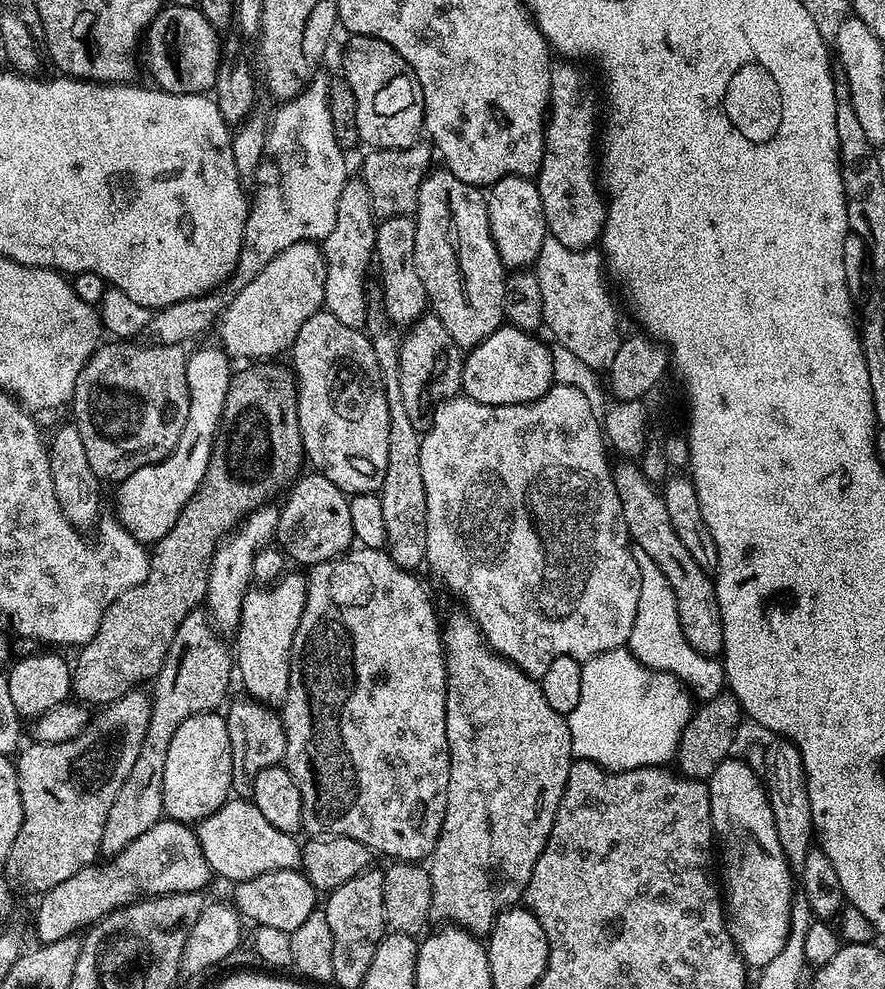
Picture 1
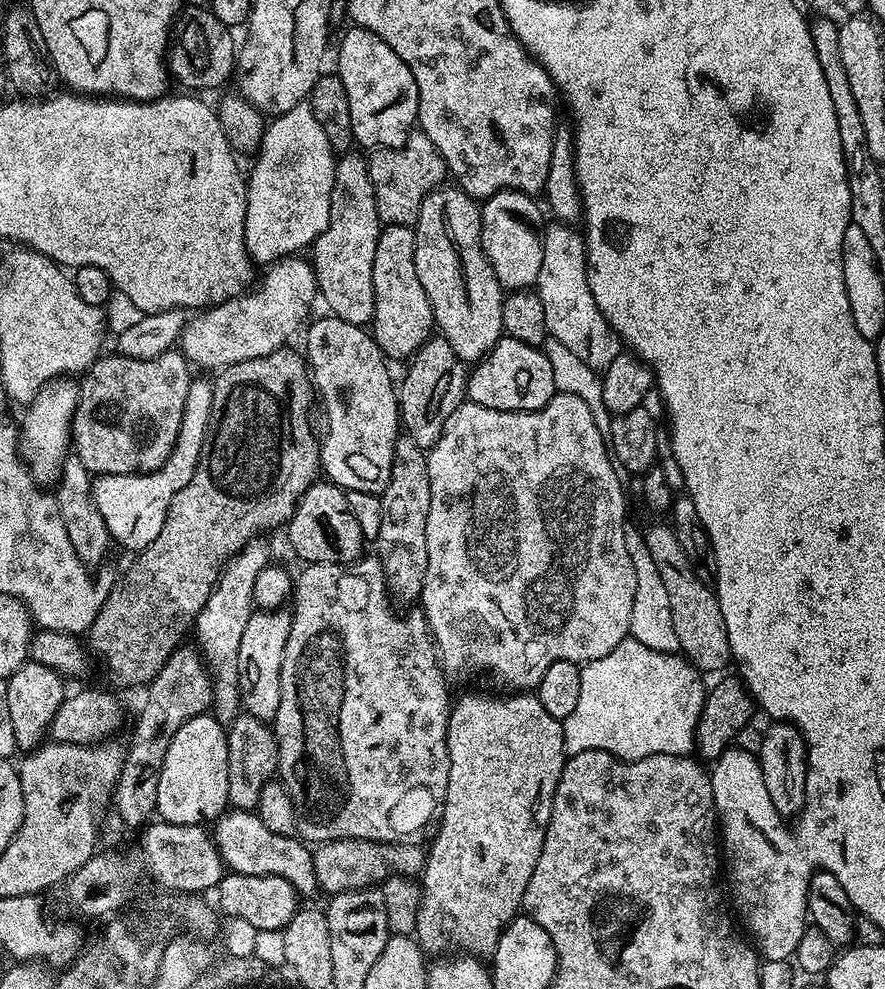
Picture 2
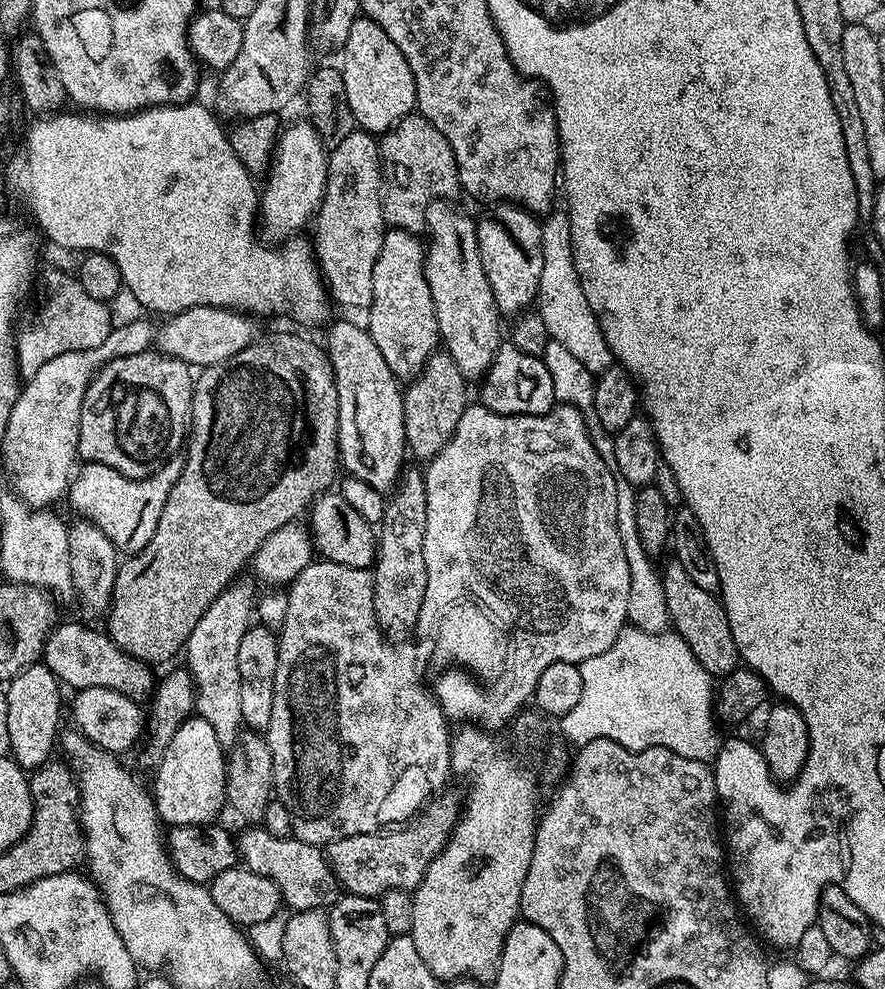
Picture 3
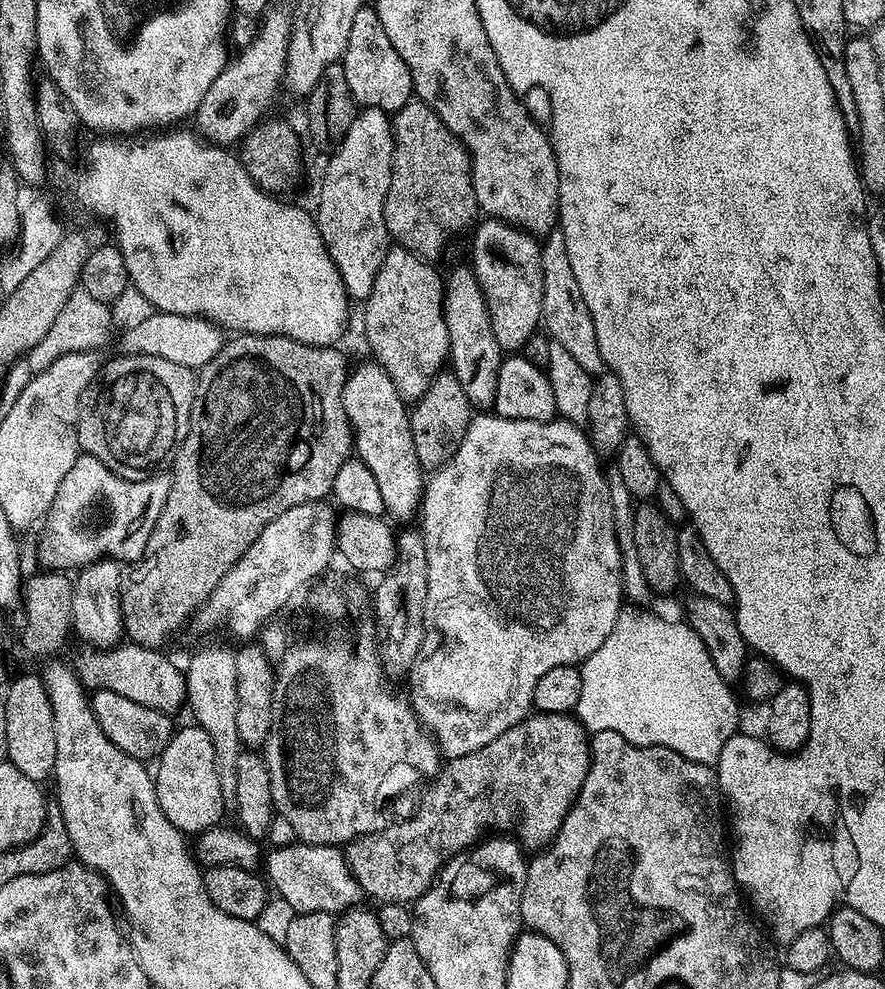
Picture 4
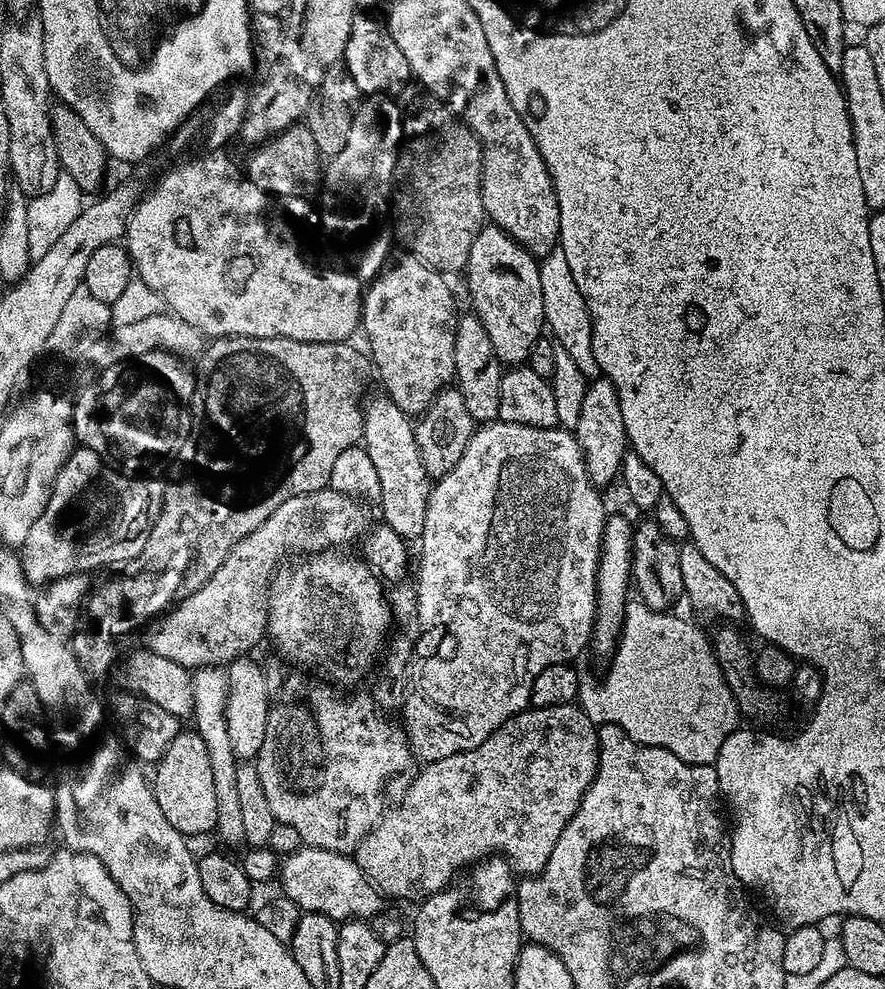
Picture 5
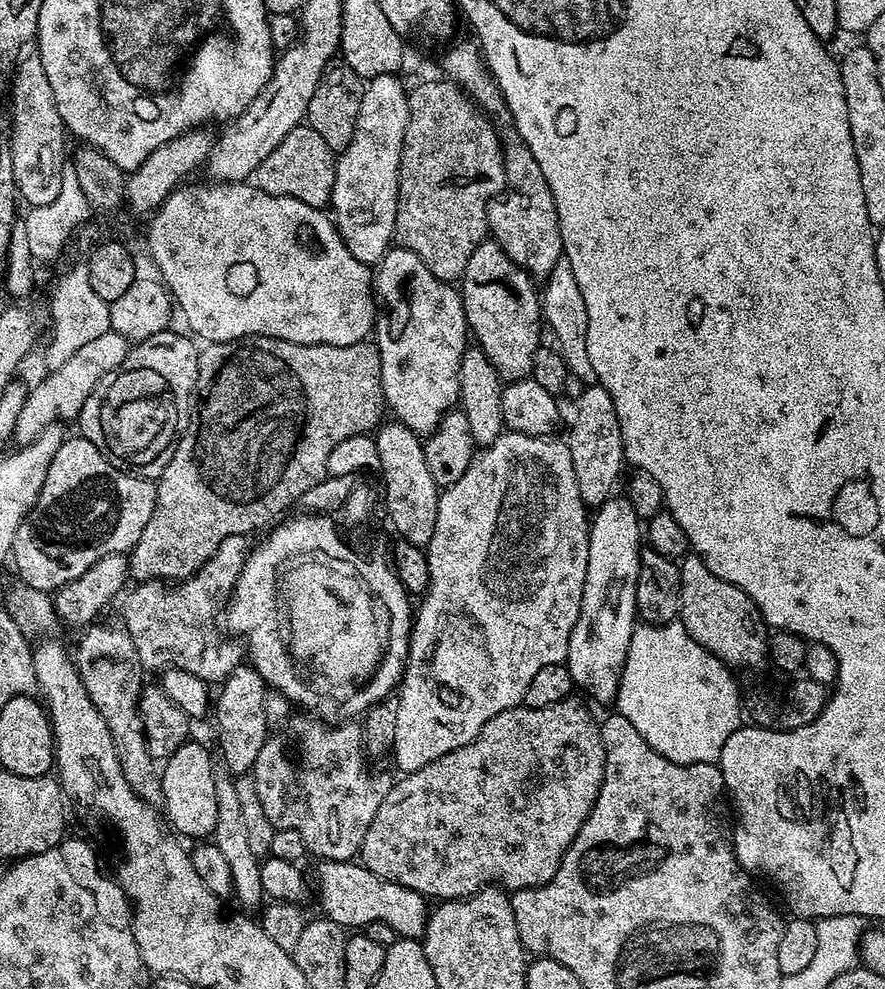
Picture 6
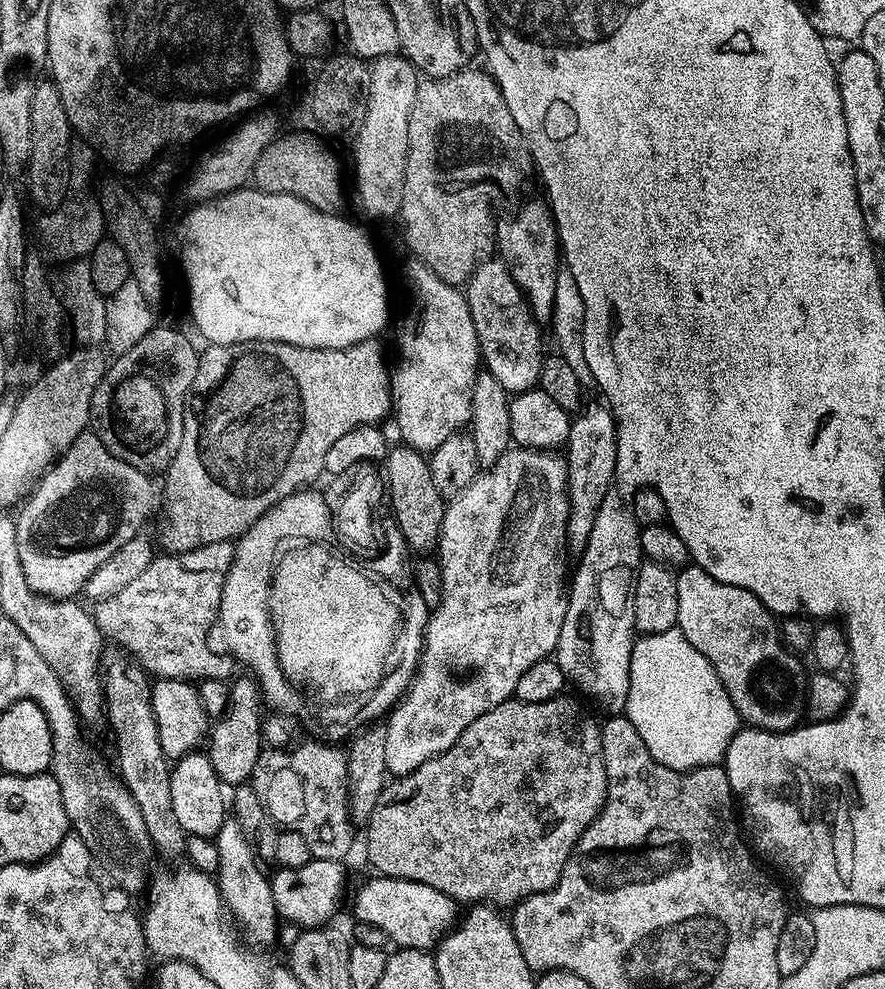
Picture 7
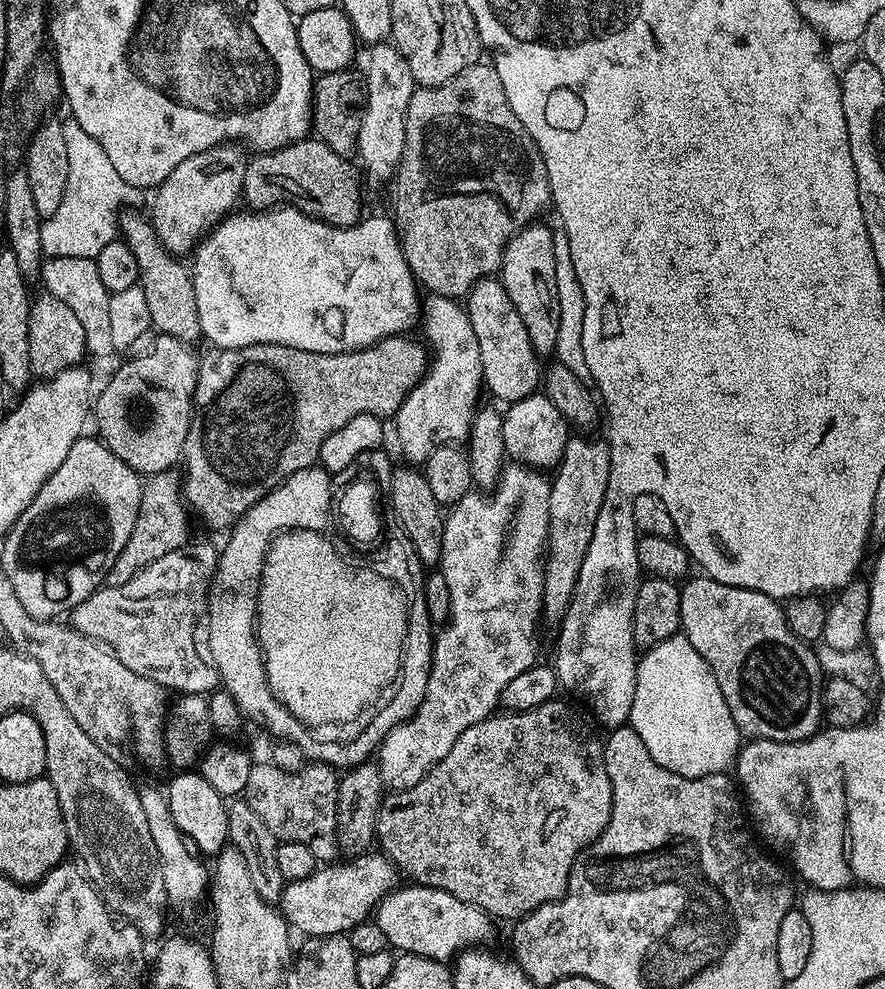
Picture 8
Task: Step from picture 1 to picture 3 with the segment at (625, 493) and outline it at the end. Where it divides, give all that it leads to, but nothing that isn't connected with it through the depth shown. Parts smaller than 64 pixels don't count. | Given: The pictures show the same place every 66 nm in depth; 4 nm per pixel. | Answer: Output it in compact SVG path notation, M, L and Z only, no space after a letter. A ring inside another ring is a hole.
M674 558L662 568L662 579L671 627L686 642L686 646L694 650L694 658L702 662L702 670L709 672L713 678L723 678L733 672L738 667L740 652L734 646L734 634L730 634L730 622L719 595L702 590L702 586L696 585Z

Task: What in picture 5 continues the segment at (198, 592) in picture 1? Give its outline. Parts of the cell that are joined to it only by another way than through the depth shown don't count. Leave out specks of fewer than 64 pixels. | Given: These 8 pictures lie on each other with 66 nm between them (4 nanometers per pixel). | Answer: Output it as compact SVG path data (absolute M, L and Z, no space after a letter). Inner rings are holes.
M225 336L213 339L199 353L200 365L194 368L196 389L192 391L192 426L179 445L178 459L175 461L174 471L171 473L172 481L170 479L167 481L164 501L158 518L146 538L146 546L142 546L142 554L138 554L133 560L127 561L123 565L124 577L119 577L118 580L120 589L124 591L127 611L135 619L137 616L138 619L147 621L149 618L159 617L172 605L184 600L190 594L194 594L194 590L206 586L206 582L210 582L214 570L218 570L218 566L222 566L222 562L226 562L226 554L230 554L230 550L235 544L242 542L242 538L246 538L246 534L258 530L258 526L262 526L262 522L266 522L266 518L270 518L270 514L274 514L274 510L278 510L278 506L282 506L282 502L287 502L290 498L303 492L313 492L319 488L328 487L330 470L334 470L334 461L338 458L338 454L342 454L342 450L347 448L357 447L364 438L362 404L352 404L352 400L344 400L344 396L356 396L361 401L365 399L368 372L370 376L370 360L363 351L361 352L352 345L352 342L315 344L314 342L298 342L294 338L282 338L281 336L274 338Z

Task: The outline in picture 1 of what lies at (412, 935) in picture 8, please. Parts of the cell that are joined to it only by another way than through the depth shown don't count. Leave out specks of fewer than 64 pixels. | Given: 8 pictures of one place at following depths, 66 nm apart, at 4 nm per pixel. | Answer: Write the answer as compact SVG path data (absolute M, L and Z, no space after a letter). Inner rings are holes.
M232 798L214 814L199 821L200 845L206 854L206 862L213 873L224 880L239 882L249 880L258 874L273 872L276 868L300 868L301 845L290 832L274 830L266 818L254 806L251 799Z

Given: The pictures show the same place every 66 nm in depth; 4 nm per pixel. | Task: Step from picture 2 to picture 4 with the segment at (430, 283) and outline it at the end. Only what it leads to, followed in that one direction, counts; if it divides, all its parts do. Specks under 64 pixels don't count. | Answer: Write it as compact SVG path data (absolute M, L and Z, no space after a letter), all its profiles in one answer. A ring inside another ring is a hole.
M468 266L454 269L446 276L443 285L446 334L450 334L450 371L456 375L458 382L462 382L462 390L466 390L466 398L472 403L473 409L491 409L496 393L502 349L498 346L498 338L494 338L494 326L490 326L486 298L478 286L478 278Z

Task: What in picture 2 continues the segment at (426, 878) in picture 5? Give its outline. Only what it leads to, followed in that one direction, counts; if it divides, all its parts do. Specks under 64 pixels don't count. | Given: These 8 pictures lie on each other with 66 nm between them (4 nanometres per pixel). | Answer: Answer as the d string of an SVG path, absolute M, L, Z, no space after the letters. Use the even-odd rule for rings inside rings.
M326 840L312 848L316 883L319 891L327 894L379 886L390 875L419 877L425 859L425 849L420 849L416 842L383 844L377 840Z

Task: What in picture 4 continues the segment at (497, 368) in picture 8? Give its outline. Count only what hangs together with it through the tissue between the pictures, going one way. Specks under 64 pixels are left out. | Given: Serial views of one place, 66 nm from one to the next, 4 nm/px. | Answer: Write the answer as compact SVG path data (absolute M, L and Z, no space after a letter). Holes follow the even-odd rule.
M495 218L482 220L475 225L476 233L472 236L470 267L486 298L494 338L498 338L500 349L512 354L523 349L524 343L542 324L542 244L537 237L515 224Z

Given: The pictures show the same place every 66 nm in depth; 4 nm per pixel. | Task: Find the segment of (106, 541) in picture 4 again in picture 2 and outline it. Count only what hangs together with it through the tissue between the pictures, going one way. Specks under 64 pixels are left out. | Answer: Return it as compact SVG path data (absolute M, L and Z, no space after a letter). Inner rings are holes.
M193 379L188 385L186 406L182 410L182 426L172 448L161 468L153 472L142 472L134 476L97 476L92 481L92 497L106 522L106 530L113 541L116 540L131 554L144 551L162 530L170 502L178 490L182 490L194 476L198 458L204 441L204 431L208 429L208 419L212 409L212 380Z

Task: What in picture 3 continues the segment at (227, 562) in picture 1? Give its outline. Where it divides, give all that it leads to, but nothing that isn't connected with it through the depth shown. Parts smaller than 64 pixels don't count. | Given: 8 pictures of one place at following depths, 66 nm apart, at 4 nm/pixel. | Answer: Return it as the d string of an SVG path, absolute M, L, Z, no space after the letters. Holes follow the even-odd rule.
M244 578L237 579L229 584L222 594L218 594L202 614L202 618L198 618L198 626L190 630L186 645L186 667L196 683L195 715L200 716L214 729L218 746L226 750L234 746L238 734L244 728L242 678L238 678L238 646L242 642L242 634L246 634L250 627L253 616L252 588Z

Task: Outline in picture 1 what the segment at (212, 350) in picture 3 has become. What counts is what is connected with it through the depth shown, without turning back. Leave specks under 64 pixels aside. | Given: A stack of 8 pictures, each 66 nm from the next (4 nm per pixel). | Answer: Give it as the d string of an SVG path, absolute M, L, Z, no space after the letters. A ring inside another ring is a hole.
M307 240L294 242L294 246L286 246L282 254L270 258L266 266L246 286L246 290L231 302L229 308L220 315L218 329L220 328L219 347L228 353L229 357L241 356L244 362L260 362L265 358L276 358L279 352L287 353L291 349L298 330L302 330L302 322L309 320L315 312L324 308L324 287L326 286L326 266L324 253L319 243Z

